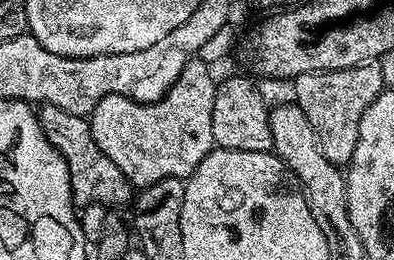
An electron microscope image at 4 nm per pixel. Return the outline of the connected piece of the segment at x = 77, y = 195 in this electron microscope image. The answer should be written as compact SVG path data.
M43 105L37 115L46 139L58 149L60 156L64 156L68 164L72 196L79 207L95 204L107 208L131 205L136 194L135 187L131 186L124 172L120 172L120 168L116 168L116 164L112 164L112 160L108 160L108 156L100 152L100 144L92 140L92 128L83 115L64 112L64 108L48 105Z

